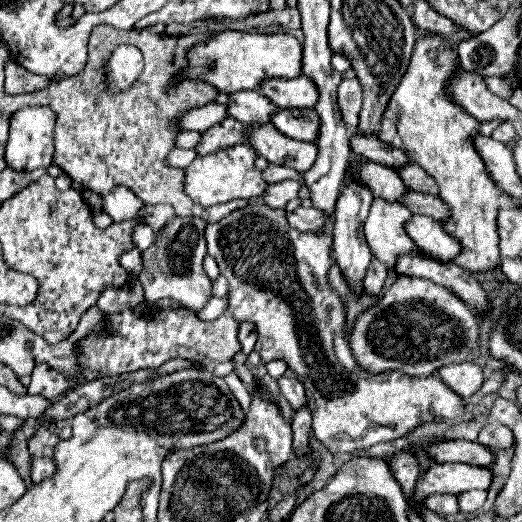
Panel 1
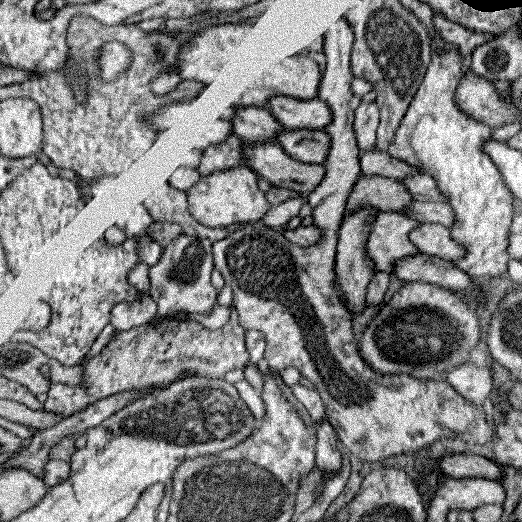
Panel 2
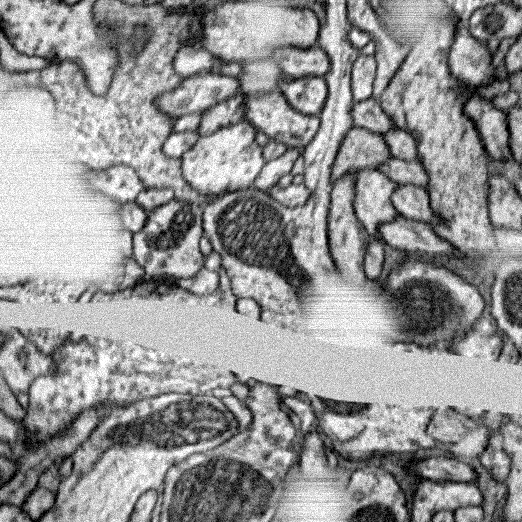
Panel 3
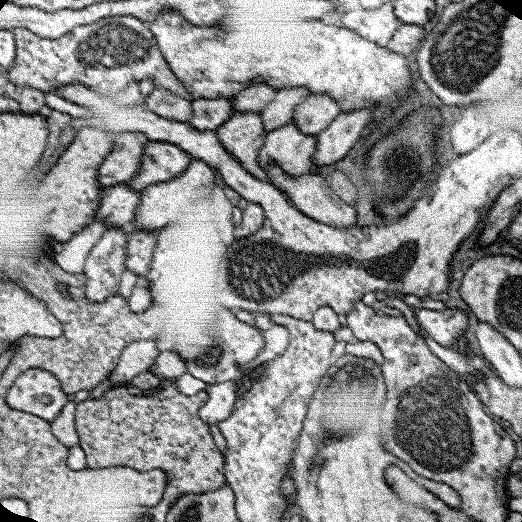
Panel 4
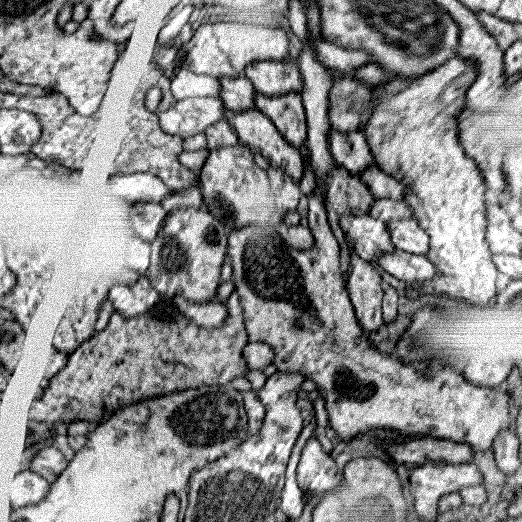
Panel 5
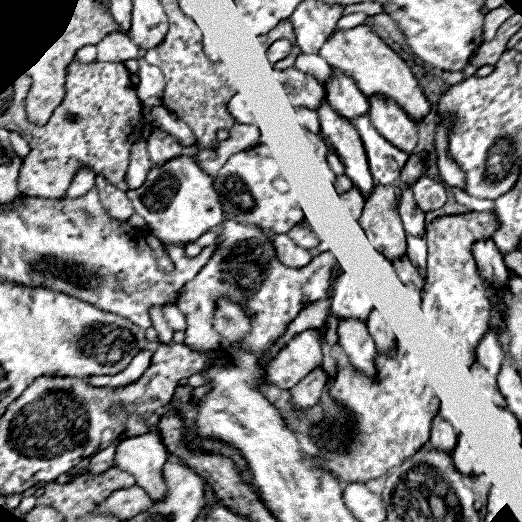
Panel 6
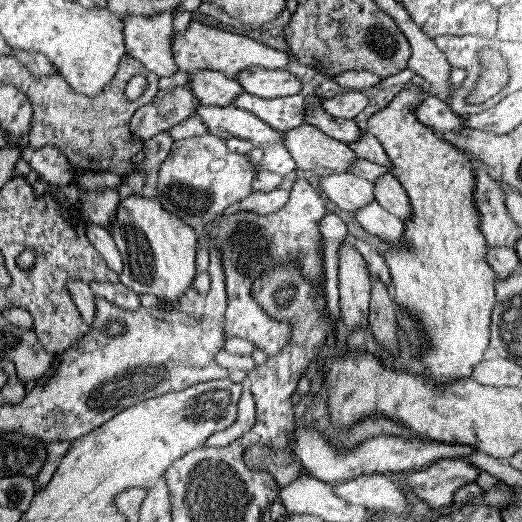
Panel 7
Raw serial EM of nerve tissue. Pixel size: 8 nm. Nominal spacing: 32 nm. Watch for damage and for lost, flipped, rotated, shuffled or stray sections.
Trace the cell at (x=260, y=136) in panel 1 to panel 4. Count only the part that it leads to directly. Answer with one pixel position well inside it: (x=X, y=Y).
(x=163, y=203)

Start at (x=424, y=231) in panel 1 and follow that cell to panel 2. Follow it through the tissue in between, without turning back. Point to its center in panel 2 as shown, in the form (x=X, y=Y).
(x=434, y=238)

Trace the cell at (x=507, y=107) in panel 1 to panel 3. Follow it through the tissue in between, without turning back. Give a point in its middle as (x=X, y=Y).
(x=468, y=59)

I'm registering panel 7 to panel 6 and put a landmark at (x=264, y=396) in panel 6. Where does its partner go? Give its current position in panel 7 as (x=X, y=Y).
(x=359, y=343)

